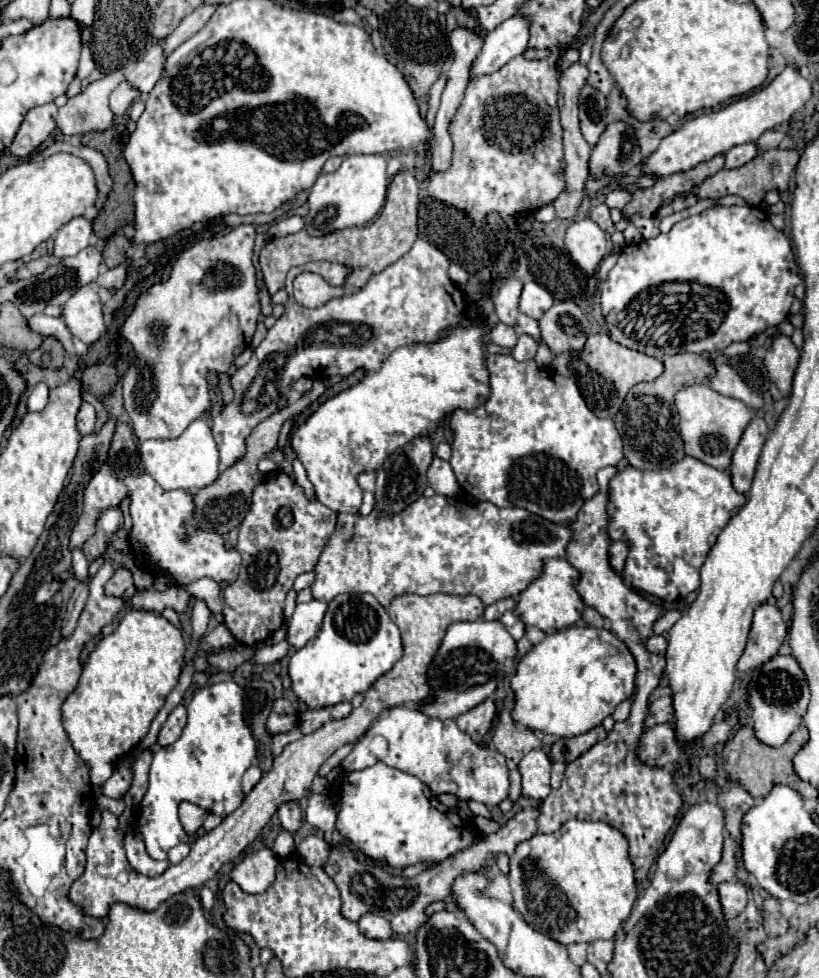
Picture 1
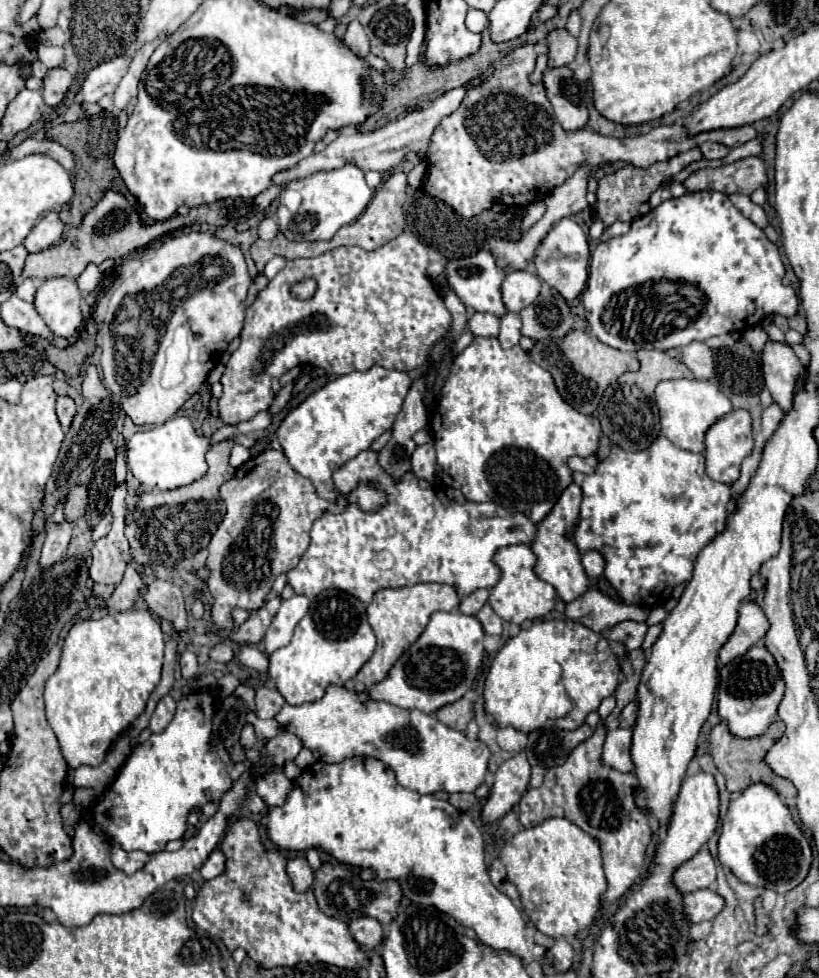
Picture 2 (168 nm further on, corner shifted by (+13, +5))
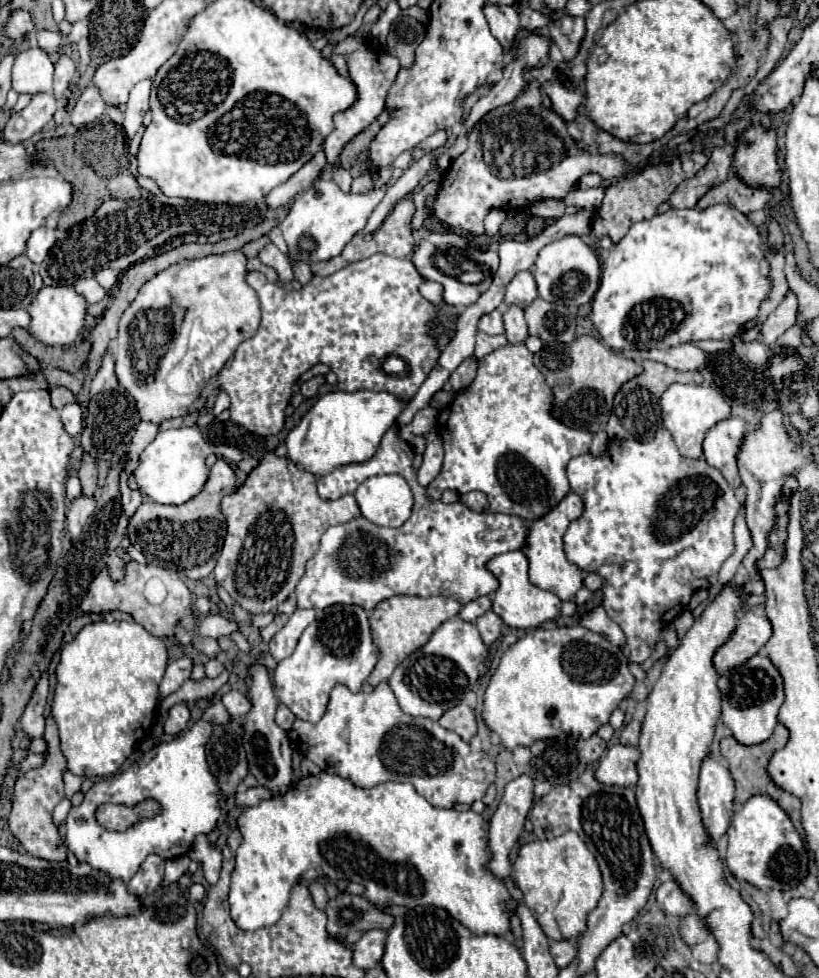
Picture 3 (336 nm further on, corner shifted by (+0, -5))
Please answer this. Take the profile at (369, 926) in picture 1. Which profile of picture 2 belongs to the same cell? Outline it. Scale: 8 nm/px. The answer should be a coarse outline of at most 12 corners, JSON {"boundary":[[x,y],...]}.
{"boundary":[[372,917],[350,921],[350,933],[364,949],[374,949],[384,937]]}

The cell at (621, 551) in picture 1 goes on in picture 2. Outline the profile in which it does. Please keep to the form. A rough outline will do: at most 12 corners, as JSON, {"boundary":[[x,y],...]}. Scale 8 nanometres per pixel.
{"boundary":[[588,551],[582,557],[588,577],[604,573],[606,561],[600,551]]}

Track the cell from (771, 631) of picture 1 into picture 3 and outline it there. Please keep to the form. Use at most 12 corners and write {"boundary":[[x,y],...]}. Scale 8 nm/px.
{"boundary":[[747,611],[713,655],[717,673],[769,641],[769,619]]}

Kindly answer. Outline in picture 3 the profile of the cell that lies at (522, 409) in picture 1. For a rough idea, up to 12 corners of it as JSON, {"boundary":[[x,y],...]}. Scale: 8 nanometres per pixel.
{"boundary":[[523,343],[437,419],[439,499],[483,491],[527,523],[571,491],[593,433],[553,419]]}

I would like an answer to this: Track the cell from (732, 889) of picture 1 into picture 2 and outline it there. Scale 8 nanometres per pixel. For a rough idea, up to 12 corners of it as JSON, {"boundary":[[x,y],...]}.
{"boundary":[[712,889],[684,897],[688,921],[714,919],[724,909],[724,897]]}

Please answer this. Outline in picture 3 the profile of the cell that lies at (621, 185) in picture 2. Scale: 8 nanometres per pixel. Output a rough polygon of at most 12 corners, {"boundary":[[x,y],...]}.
{"boundary":[[703,151],[649,165],[609,185],[591,229],[621,241],[651,219],[679,183],[705,167]]}

